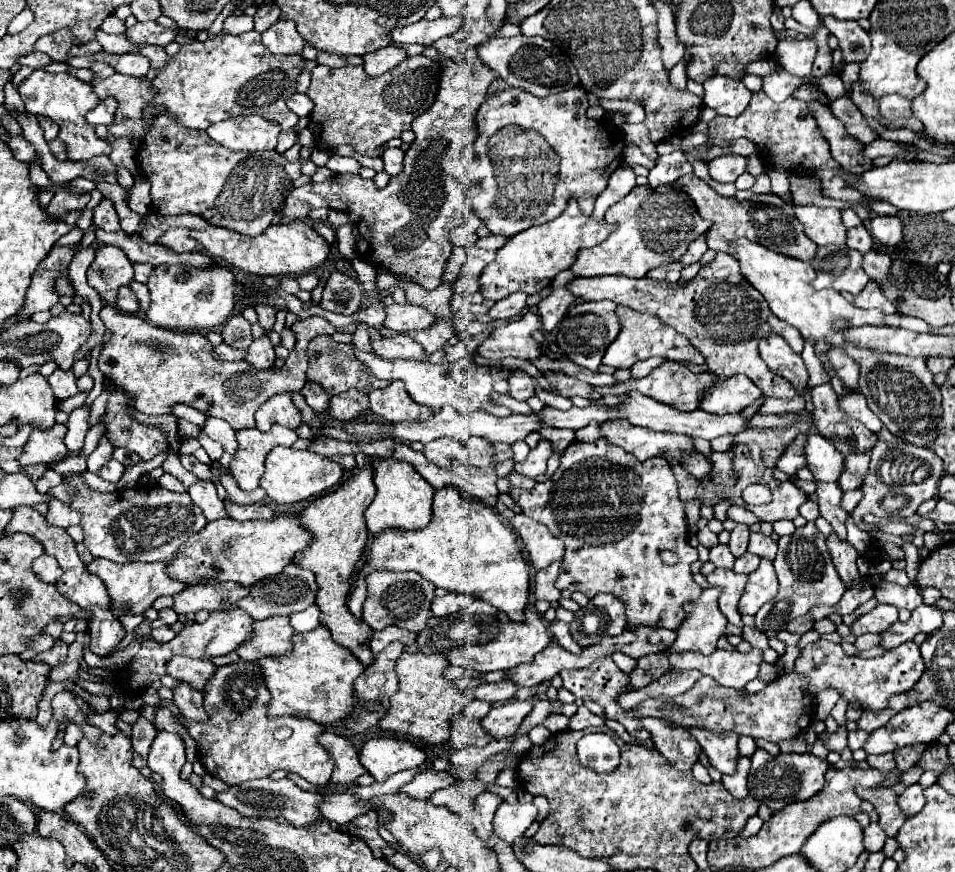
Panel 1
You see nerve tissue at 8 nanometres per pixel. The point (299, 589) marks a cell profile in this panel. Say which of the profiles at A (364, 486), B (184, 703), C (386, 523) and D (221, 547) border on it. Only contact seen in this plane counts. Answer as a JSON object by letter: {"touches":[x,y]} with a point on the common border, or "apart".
{"A":{"touches":[315,576]},"B":"apart","C":"apart","D":{"touches":[270,576]}}

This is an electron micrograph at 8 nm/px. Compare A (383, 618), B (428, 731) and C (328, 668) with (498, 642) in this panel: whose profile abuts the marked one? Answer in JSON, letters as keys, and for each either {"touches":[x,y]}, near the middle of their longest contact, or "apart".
{"A":{"touches":[426,625]},"B":{"touches":[437,653]},"C":"apart"}

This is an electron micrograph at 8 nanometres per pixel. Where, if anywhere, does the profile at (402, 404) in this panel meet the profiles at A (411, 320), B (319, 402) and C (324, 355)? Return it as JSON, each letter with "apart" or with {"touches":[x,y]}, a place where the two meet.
{"A":"apart","B":"apart","C":{"touches":[379,387]}}

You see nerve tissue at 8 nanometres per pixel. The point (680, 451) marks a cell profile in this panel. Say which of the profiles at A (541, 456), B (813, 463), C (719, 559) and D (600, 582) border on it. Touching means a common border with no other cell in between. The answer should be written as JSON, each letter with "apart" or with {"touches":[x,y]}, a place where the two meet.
{"A":"apart","B":"apart","C":"apart","D":{"touches":[630,452]}}

